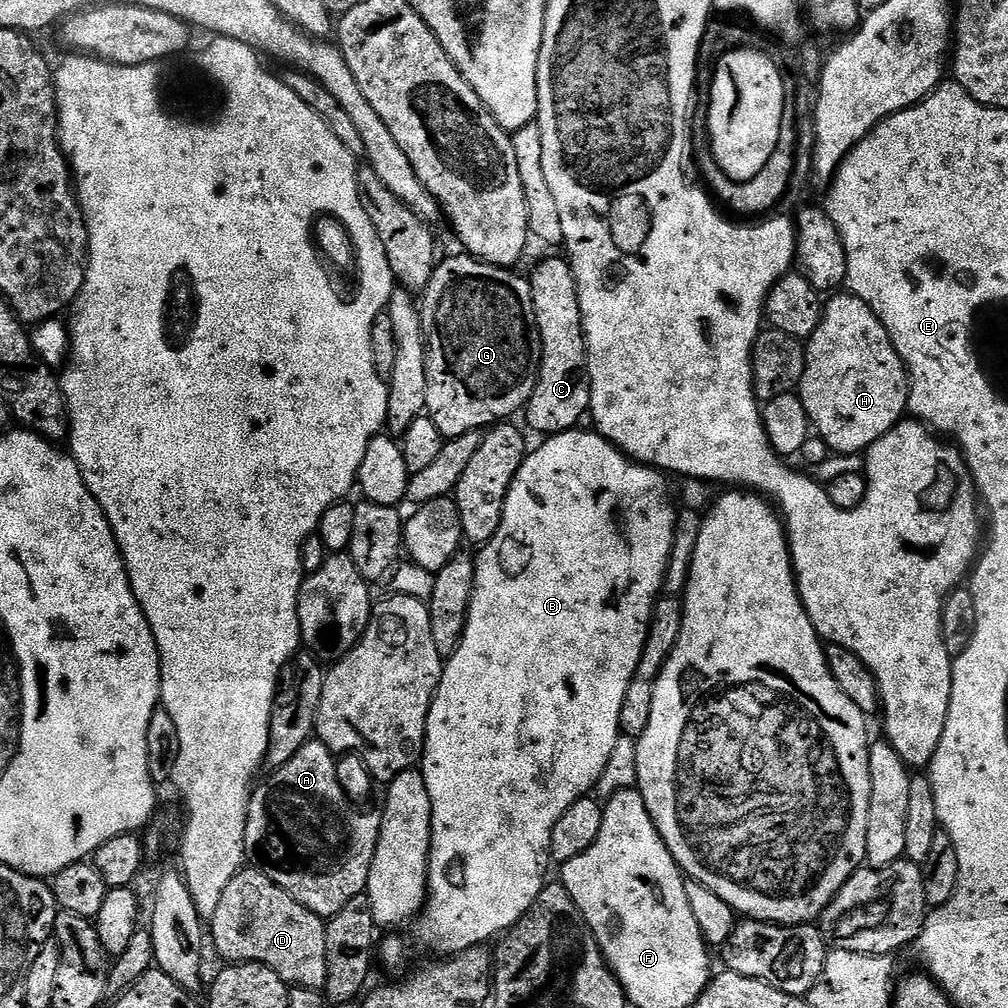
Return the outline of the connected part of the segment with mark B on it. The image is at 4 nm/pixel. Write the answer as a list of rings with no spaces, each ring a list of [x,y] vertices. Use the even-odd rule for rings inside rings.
[[[573,430],[570,432],[559,432],[556,436],[549,436],[536,449],[529,451],[524,457],[522,466],[506,494],[504,503],[504,513],[502,522],[494,534],[494,538],[488,544],[479,549],[480,556],[475,557],[476,561],[476,585],[472,591],[472,601],[468,611],[468,621],[466,630],[460,639],[460,645],[454,650],[454,654],[447,657],[444,665],[444,672],[440,676],[440,685],[436,691],[436,696],[430,706],[428,715],[428,725],[426,726],[426,738],[424,739],[424,754],[422,757],[422,771],[426,788],[430,790],[430,802],[432,803],[432,845],[428,851],[428,899],[424,905],[422,921],[424,920],[424,940],[428,944],[433,944],[441,953],[441,957],[447,958],[455,956],[458,952],[464,952],[468,948],[479,948],[487,945],[491,936],[499,937],[501,934],[512,928],[518,921],[525,916],[534,906],[538,894],[544,889],[546,877],[544,877],[544,867],[550,864],[550,838],[554,826],[558,826],[558,818],[574,806],[574,802],[585,799],[588,792],[597,787],[606,770],[606,762],[610,762],[610,754],[614,754],[614,746],[621,738],[620,715],[622,706],[626,698],[626,690],[638,670],[638,662],[644,653],[644,643],[648,640],[648,627],[652,625],[652,607],[656,605],[658,597],[661,595],[664,579],[668,574],[668,559],[672,556],[672,547],[674,546],[674,534],[676,533],[676,517],[678,507],[672,501],[672,488],[668,485],[669,477],[665,473],[648,467],[647,464],[637,464],[636,461],[628,459],[619,448],[614,447],[611,442],[595,430],[589,432],[580,432]]]

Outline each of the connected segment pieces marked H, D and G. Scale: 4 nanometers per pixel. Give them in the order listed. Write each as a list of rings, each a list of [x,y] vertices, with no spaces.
[[[851,294],[833,295],[832,301],[824,304],[824,313],[818,322],[818,330],[806,342],[804,349],[804,373],[800,379],[798,395],[805,407],[815,435],[839,455],[867,453],[908,412],[908,371],[904,369],[898,350],[886,334],[886,326],[874,314],[862,298]]]
[[[255,866],[245,867],[233,878],[230,886],[226,886],[226,890],[222,894],[222,902],[218,902],[218,910],[214,910],[214,914],[210,917],[210,944],[216,947],[218,955],[224,959],[224,962],[231,962],[232,964],[265,964],[270,970],[274,970],[282,979],[284,983],[289,986],[298,988],[315,988],[317,990],[323,989],[326,978],[328,977],[328,955],[326,954],[326,924],[325,921],[318,914],[314,914],[306,906],[302,906],[293,898],[286,890],[282,890],[282,886],[278,886],[275,882],[261,872]]]
[[[459,255],[437,263],[419,301],[424,343],[428,346],[426,415],[445,438],[487,429],[512,418],[519,408],[521,411],[534,394],[542,354],[531,283],[525,277],[523,280],[519,271],[487,264],[475,256]]]

